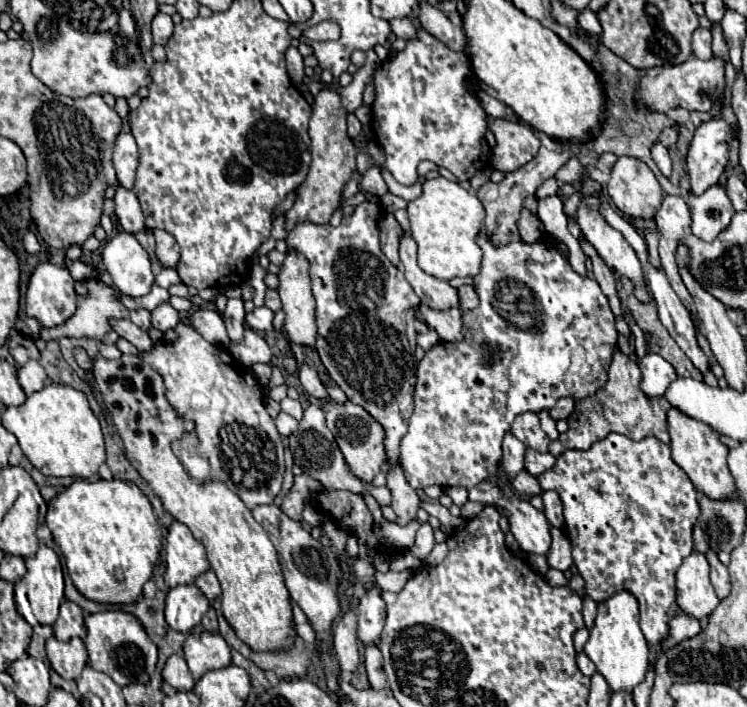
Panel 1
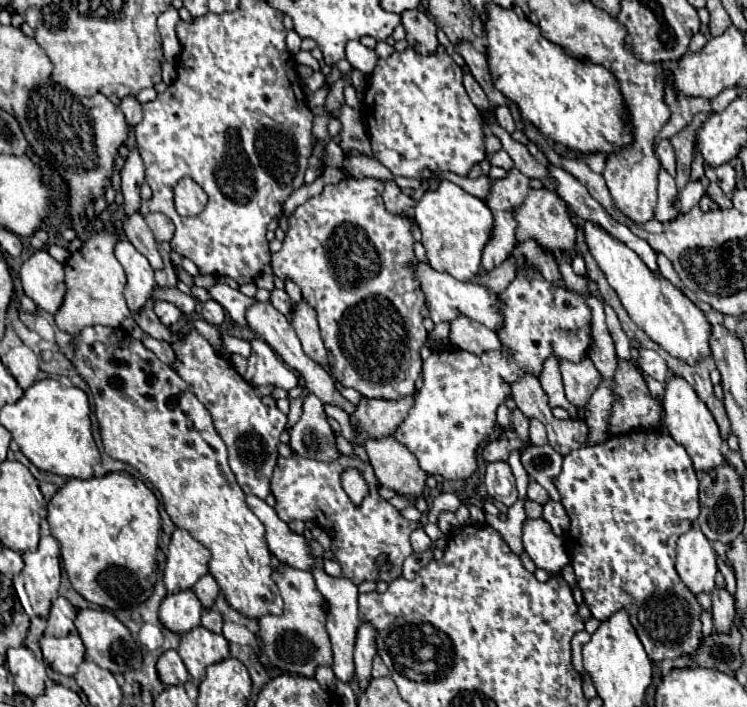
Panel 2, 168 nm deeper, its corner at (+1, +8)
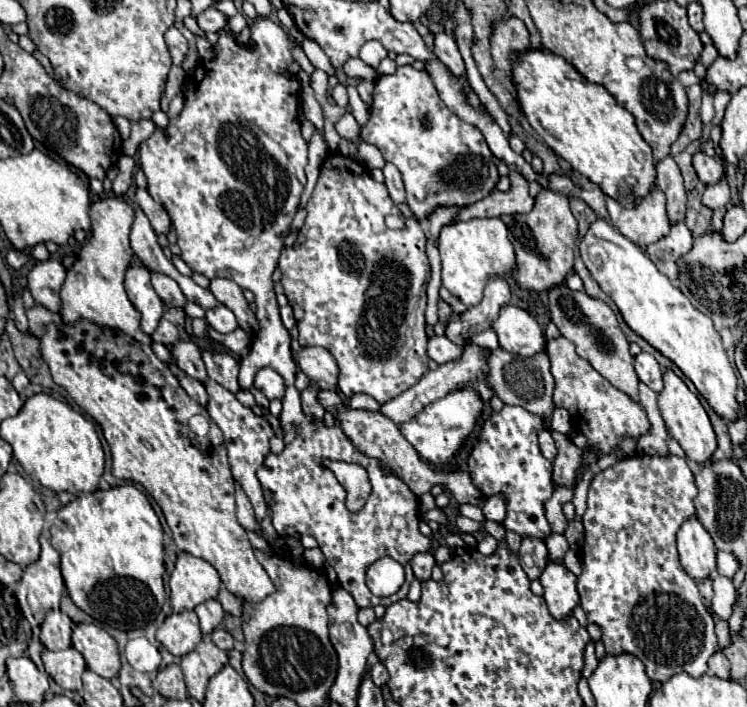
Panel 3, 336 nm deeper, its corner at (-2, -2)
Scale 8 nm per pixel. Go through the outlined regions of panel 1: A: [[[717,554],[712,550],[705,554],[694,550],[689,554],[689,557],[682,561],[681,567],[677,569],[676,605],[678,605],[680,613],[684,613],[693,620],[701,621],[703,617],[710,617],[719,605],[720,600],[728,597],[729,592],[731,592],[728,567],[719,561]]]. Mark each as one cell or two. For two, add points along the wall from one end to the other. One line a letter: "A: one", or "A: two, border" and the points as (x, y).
A: two, border (705, 554), (704, 556), (709, 566), (709, 580), (714, 593), (720, 599)

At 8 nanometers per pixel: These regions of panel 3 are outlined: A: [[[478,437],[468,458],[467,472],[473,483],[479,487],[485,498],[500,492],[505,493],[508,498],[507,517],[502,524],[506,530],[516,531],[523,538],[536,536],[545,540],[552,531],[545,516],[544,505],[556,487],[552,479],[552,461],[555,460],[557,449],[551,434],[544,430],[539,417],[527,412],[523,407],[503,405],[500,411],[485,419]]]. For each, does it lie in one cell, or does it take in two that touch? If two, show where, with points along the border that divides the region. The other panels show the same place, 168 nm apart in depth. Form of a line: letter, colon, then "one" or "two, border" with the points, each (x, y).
A: two, border (543, 430), (537, 436), (538, 447), (540, 452), (551, 461)

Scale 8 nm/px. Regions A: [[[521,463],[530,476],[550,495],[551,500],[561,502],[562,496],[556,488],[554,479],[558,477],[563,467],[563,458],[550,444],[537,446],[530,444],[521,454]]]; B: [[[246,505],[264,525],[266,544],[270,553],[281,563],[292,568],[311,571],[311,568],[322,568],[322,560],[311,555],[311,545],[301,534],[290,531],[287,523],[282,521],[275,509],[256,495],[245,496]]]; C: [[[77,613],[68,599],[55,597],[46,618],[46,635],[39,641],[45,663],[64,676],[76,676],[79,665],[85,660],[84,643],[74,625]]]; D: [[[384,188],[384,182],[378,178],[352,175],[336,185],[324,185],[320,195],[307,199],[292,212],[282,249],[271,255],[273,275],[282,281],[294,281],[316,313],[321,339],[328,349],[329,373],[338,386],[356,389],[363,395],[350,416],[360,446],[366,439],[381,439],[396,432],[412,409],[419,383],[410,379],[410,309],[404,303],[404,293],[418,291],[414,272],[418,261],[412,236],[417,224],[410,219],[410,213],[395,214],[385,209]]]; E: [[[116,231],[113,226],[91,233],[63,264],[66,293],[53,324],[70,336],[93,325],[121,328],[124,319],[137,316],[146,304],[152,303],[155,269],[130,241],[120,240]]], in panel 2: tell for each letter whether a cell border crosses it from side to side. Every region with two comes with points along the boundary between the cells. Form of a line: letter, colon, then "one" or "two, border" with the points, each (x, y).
A: one
B: one
C: two, border (75, 631), (70, 631), (63, 636), (46, 635)
D: two, border (414, 393), (401, 396), (396, 400), (363, 397)
E: two, border (119, 239), (114, 245), (113, 253), (126, 277), (123, 297), (131, 315)

